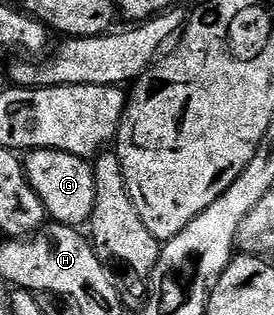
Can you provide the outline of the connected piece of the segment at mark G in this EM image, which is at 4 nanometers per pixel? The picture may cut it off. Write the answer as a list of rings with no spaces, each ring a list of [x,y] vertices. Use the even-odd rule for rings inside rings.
[[[30,150],[24,159],[25,178],[43,200],[46,215],[54,223],[81,228],[92,219],[95,208],[95,176],[92,165],[71,152]]]

